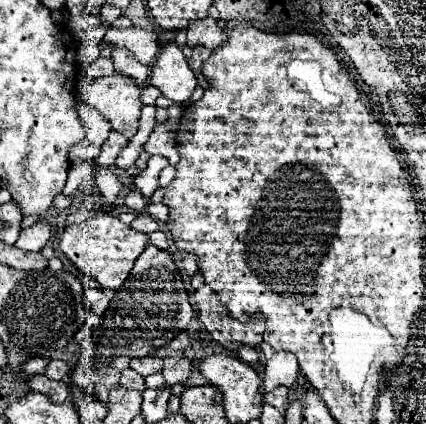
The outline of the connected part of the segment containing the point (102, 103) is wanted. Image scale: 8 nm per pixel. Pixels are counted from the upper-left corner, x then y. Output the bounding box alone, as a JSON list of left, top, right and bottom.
[77,73,144,139]

